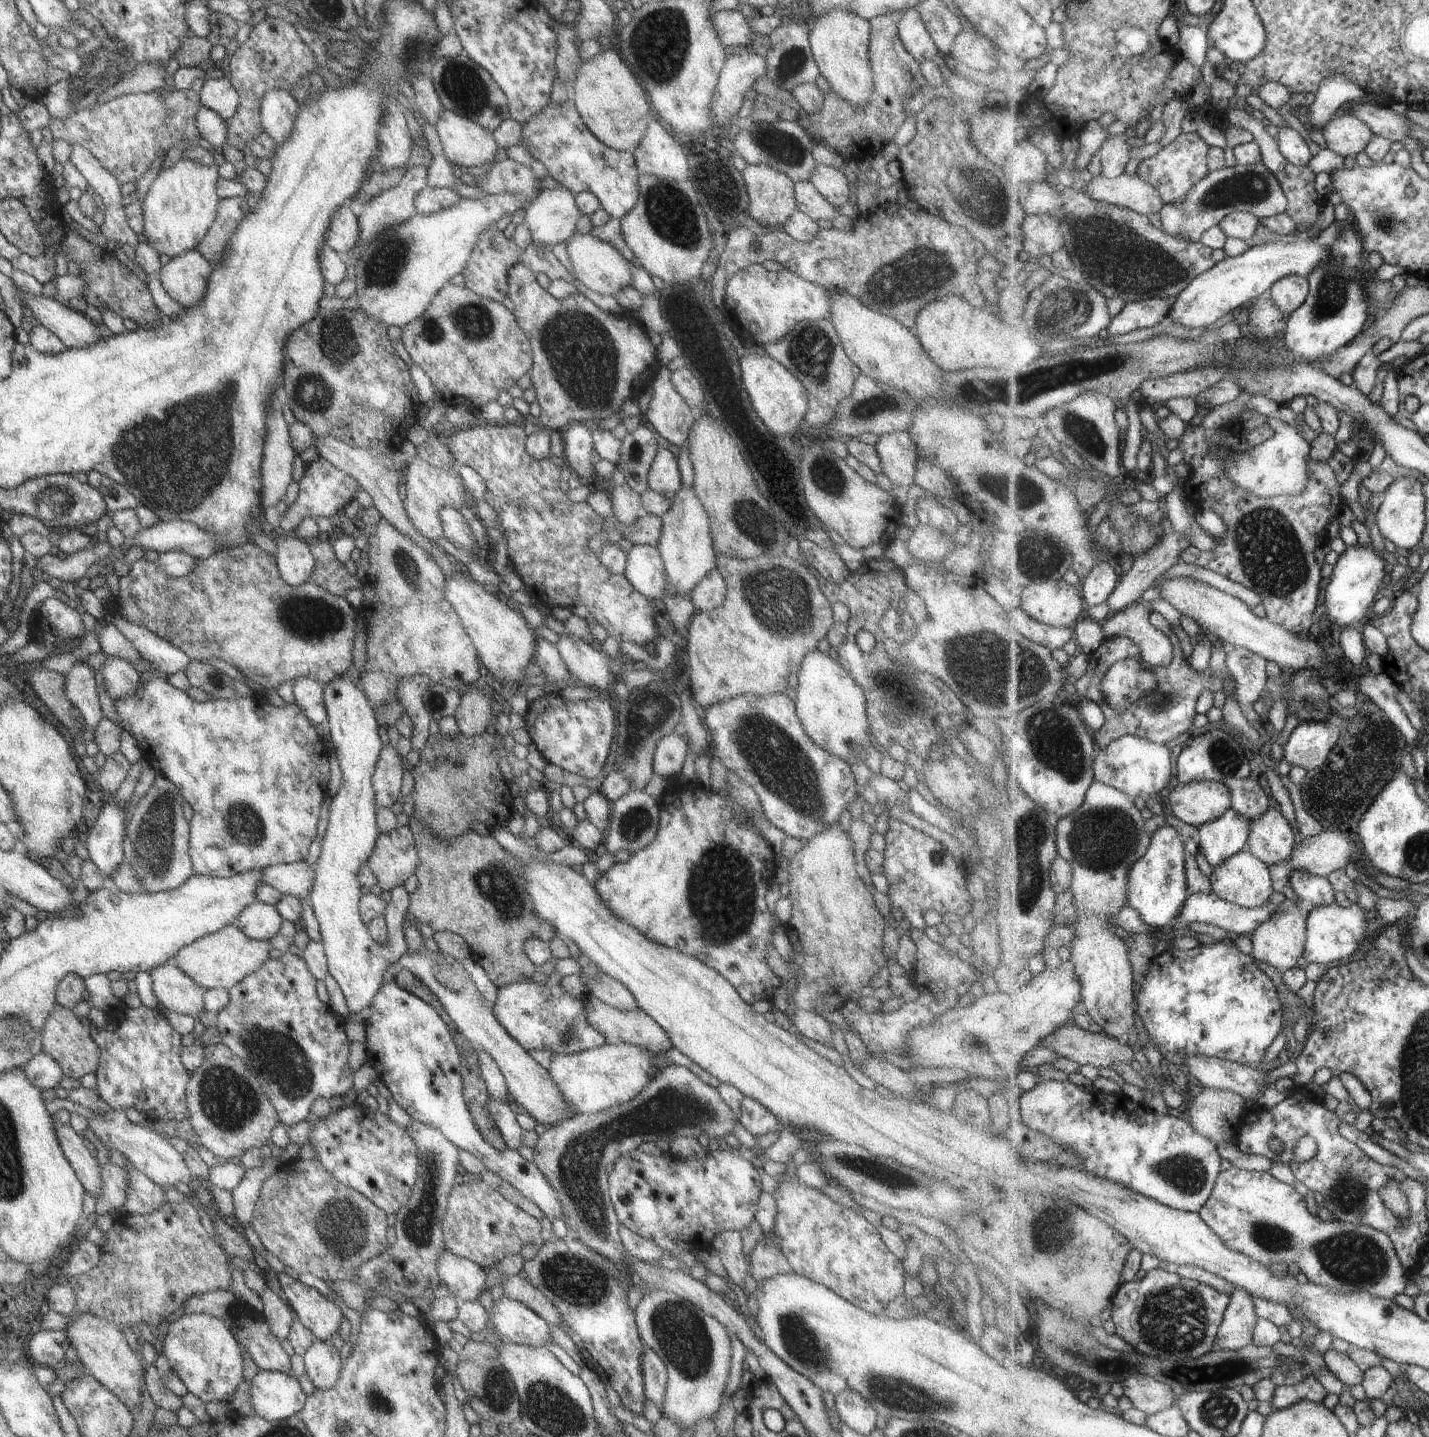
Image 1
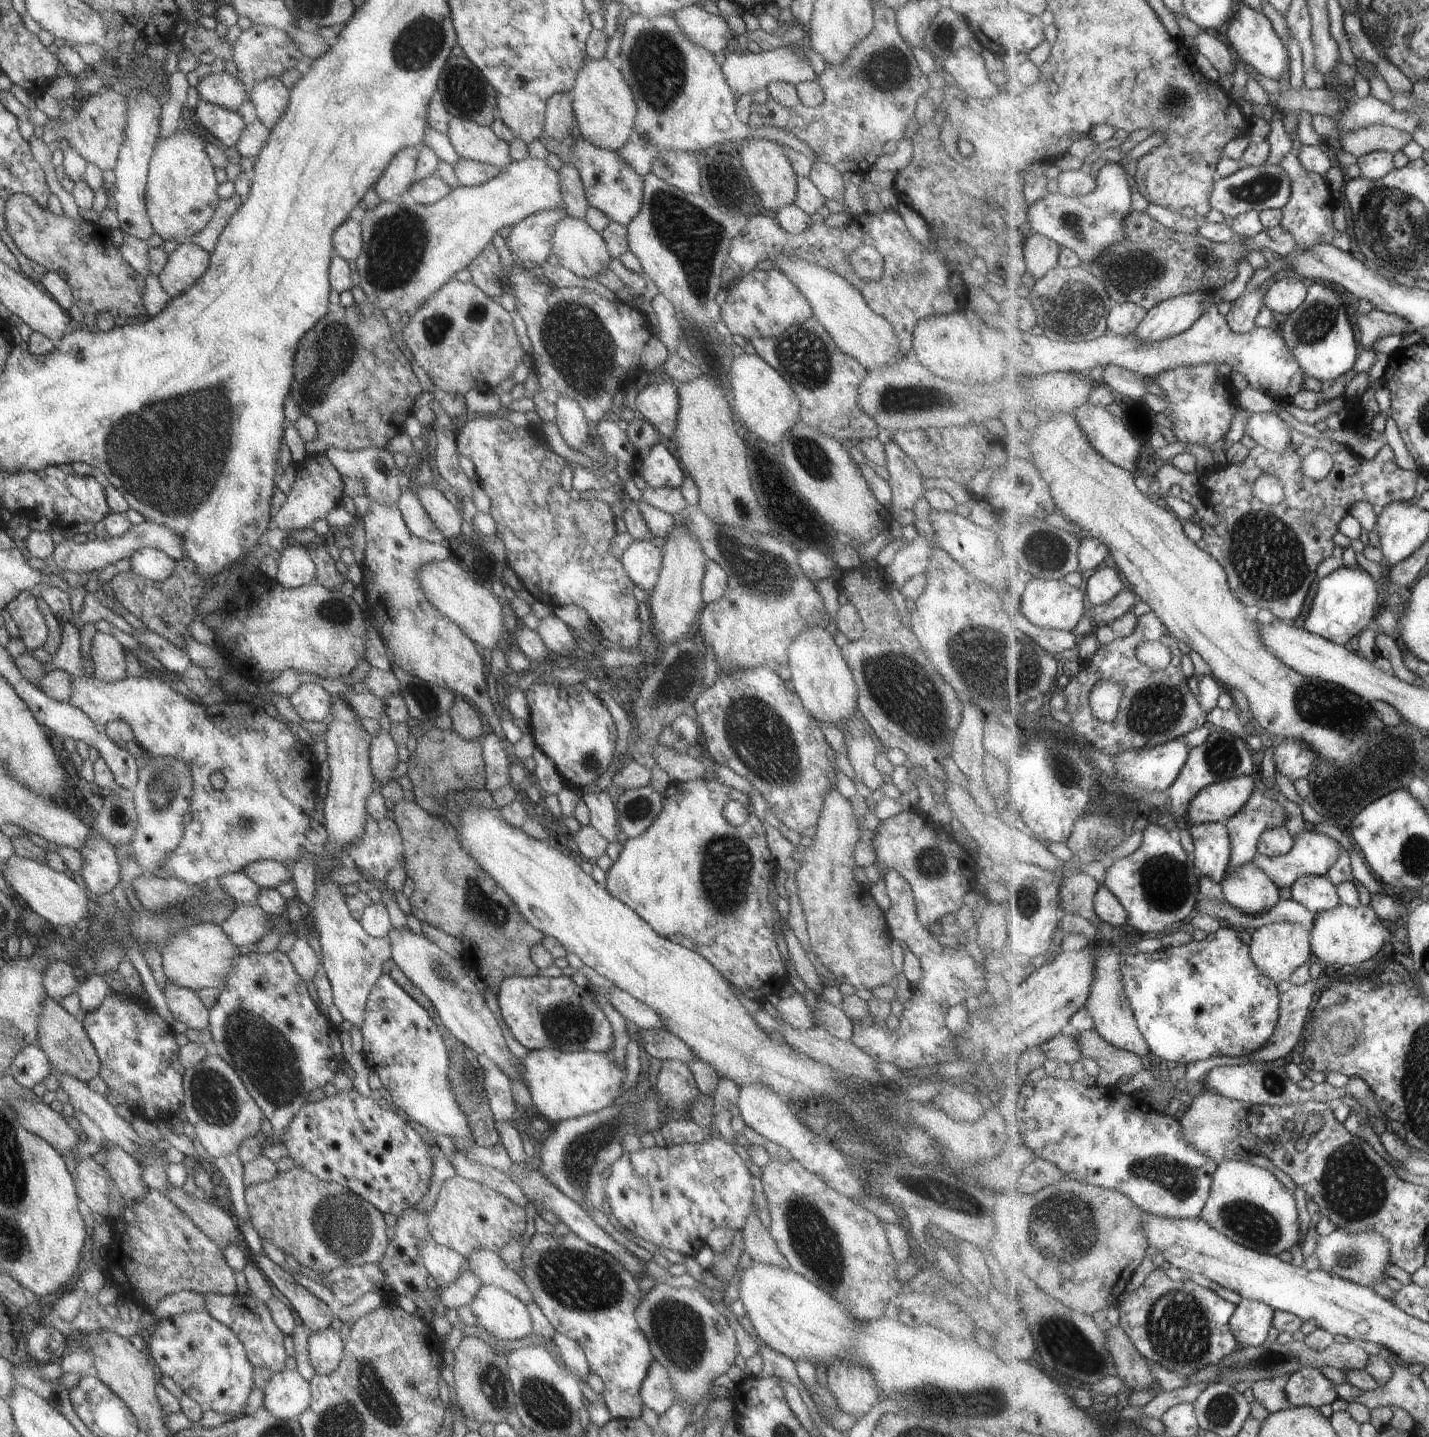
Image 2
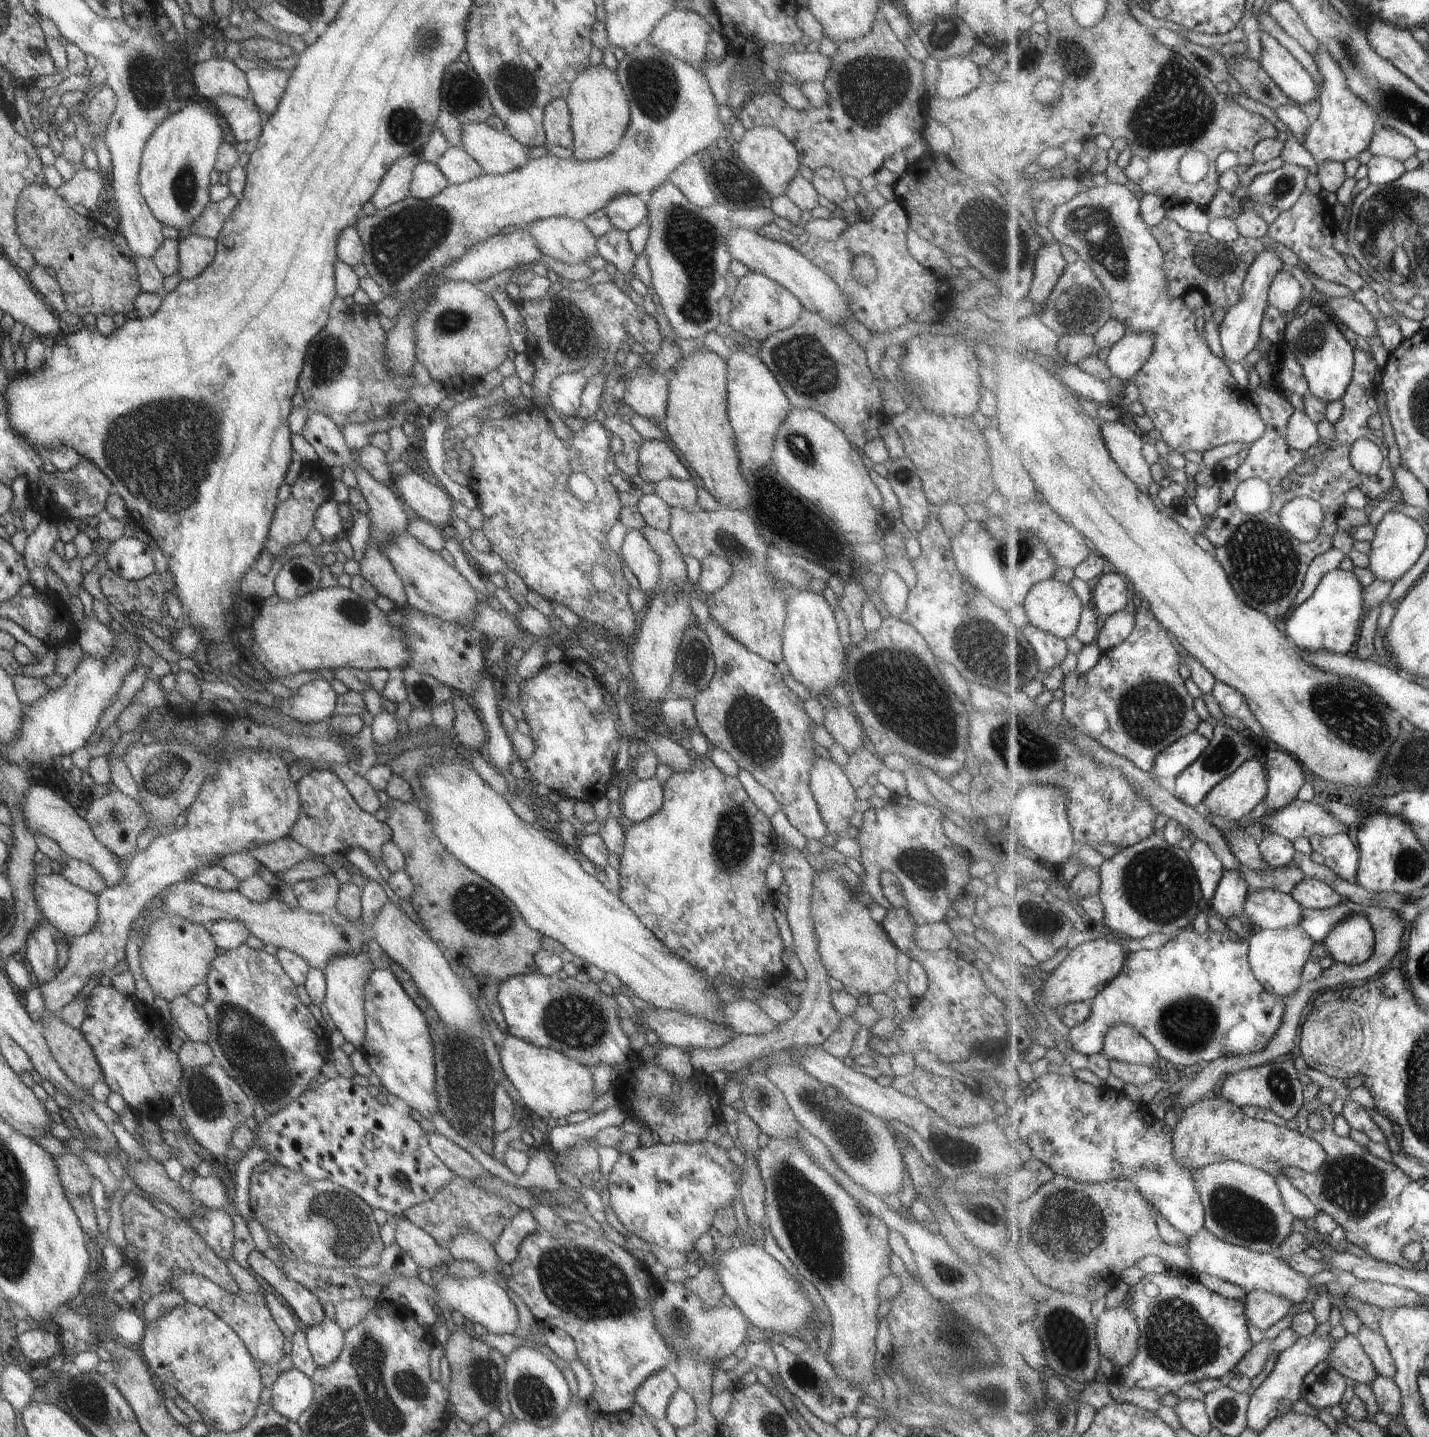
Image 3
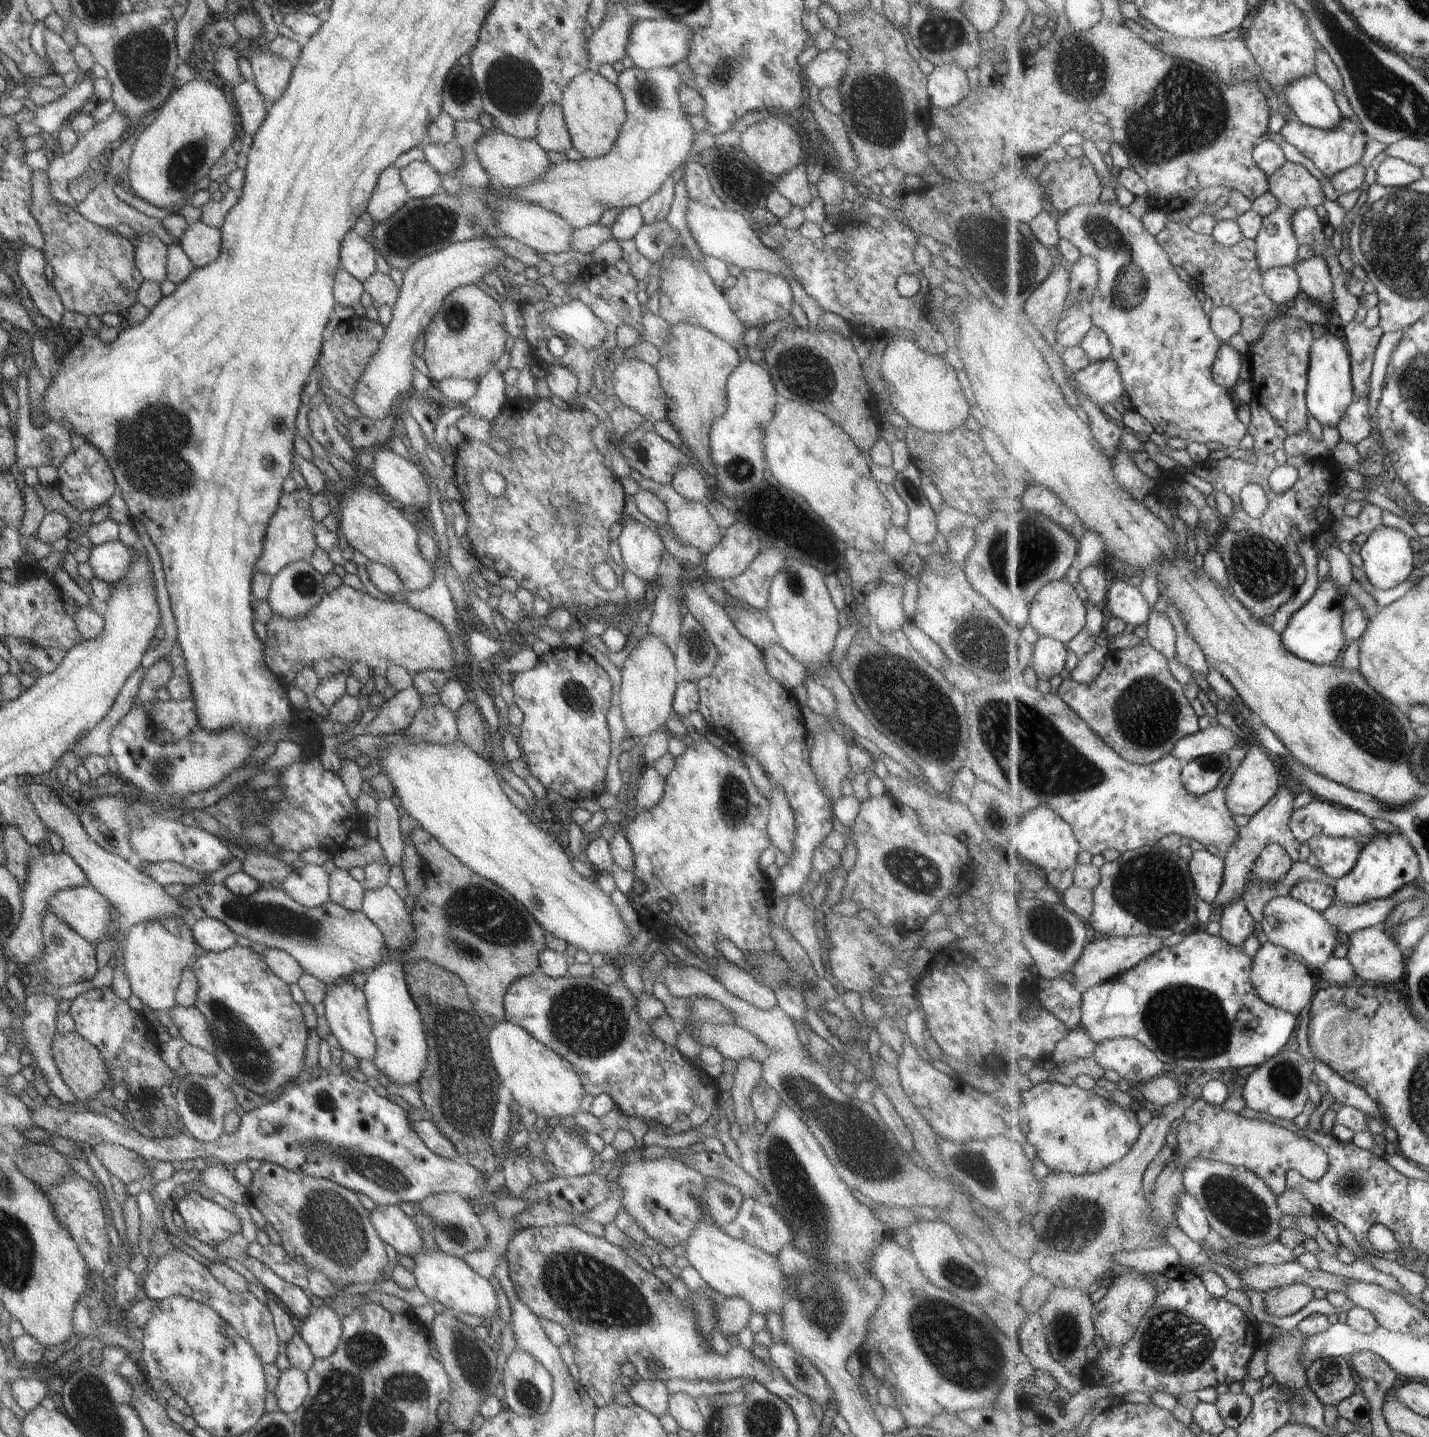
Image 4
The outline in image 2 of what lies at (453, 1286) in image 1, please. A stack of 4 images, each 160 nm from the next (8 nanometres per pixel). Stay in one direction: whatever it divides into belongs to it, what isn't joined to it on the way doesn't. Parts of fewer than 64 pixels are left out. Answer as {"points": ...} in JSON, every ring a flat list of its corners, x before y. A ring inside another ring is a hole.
{"points":[[427,1236,418,1243,423,1266,431,1275,438,1290,443,1290,463,1271,469,1270,466,1258,453,1249,438,1245]]}

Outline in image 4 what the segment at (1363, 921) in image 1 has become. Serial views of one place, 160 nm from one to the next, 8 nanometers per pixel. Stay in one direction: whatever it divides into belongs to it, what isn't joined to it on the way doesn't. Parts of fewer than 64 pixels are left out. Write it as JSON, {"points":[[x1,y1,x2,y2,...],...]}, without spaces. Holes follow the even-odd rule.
{"points":[[1383,924,1352,932,1344,940,1348,943,1345,957,1354,966,1354,971,1360,978,1381,985,1398,985,1405,979,1408,953,1386,933]]}

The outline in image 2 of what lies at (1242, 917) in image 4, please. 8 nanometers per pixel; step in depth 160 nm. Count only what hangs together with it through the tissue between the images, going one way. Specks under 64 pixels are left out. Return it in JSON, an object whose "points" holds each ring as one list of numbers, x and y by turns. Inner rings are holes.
{"points":[[1256,790,1248,803,1232,818,1226,821,1232,836,1232,862,1229,869,1234,869,1246,862,1253,861,1258,854,1259,839,1268,828,1277,828,1287,822,1287,812,1272,798,1267,798,1263,791]]}

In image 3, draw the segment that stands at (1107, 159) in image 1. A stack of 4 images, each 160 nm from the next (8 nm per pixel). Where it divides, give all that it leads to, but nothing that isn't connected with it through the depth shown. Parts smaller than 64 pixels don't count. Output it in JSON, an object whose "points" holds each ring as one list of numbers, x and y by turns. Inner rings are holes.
{"points":[[1107,182,1102,187,1091,187,1079,193,1068,203,1055,207,1045,235,1061,244,1074,248,1081,259,1092,266,1095,274,1104,282,1112,300,1112,318,1122,320,1128,330,1151,331,1155,339,1154,350,1145,366,1136,374,1139,402,1145,414,1155,421,1164,442,1175,454,1193,450,1207,452,1215,446,1241,441,1253,444,1268,429,1259,409,1247,388,1239,388,1235,376,1227,364,1211,352,1205,338,1194,329,1197,311,1188,307,1184,299,1173,298,1168,291,1170,280,1164,269,1164,254,1150,226,1143,222,1139,212,1139,200,1129,190,1129,184]]}

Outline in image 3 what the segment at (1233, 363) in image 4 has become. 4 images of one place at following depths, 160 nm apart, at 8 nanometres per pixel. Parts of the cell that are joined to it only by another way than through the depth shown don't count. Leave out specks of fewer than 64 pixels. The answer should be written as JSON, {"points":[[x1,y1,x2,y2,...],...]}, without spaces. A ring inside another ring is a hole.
{"points":[[1270,245,1257,257,1256,262,1249,269,1248,278,1245,279,1240,301,1225,314,1219,325,1223,353,1231,362,1242,362,1243,358,1257,346,1257,342,1262,340,1261,322,1263,322,1263,316,1266,315,1267,306,1270,305,1268,301,1270,286,1277,273,1285,266,1281,258,1275,254,1274,248,1275,245]]}

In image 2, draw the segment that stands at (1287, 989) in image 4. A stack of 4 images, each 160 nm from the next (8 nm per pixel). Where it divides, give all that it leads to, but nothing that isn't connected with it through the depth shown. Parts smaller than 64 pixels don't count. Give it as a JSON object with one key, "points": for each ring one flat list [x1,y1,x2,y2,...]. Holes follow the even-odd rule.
{"points":[[1284,922,1265,925,1251,933,1249,945,1252,959,1260,971,1277,983,1289,981,1299,967,1314,959,1312,933,1304,924]]}

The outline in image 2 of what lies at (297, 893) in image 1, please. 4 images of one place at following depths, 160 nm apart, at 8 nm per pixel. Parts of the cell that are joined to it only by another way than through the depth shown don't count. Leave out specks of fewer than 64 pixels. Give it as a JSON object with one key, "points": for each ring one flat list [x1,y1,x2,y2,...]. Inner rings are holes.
{"points":[[267,859,253,861,247,867,242,868,240,872,257,886,266,889,275,889,281,882,291,882,291,871,287,865]]}

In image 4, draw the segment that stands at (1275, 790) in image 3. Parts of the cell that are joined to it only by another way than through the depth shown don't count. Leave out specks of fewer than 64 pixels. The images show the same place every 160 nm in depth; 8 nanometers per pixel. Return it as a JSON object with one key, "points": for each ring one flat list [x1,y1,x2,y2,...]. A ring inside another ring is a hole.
{"points":[[1285,785,1281,786,1271,802,1267,803,1257,814,1254,814,1248,824,1241,828,1240,838,1236,846,1225,854,1224,887,1221,888,1220,895,1217,896,1214,903,1215,912,1223,909,1229,901,1243,897,1242,894,1244,893,1248,876,1254,868,1255,861,1259,858,1261,851,1271,843,1282,844,1288,850,1289,856,1292,856,1295,863,1297,860,1301,860,1301,852,1299,852,1301,842,1297,840,1293,829,1289,826,1289,821,1296,809,1295,799,1295,794,1291,794,1289,788,1285,787]]}

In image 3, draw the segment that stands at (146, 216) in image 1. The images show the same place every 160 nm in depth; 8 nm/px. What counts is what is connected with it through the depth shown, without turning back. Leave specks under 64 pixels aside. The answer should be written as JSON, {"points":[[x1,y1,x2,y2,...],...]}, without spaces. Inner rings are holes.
{"points":[[182,102,175,114,169,114,149,135,144,144,137,173,138,187,149,207,149,212,160,225,176,228,178,231,188,226,204,211,210,201,208,197,209,172,211,172,221,139,221,122,210,102]]}

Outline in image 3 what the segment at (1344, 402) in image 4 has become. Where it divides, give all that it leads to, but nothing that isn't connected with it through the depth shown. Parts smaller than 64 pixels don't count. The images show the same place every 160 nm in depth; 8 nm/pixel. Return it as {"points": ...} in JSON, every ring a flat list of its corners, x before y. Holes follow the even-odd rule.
{"points":[[1313,302,1308,310,1286,326,1286,343,1294,356,1302,364,1304,377,1308,380,1310,392,1328,402,1343,398,1356,368,1356,350,1349,344,1337,324,1327,312,1320,308,1322,304]]}

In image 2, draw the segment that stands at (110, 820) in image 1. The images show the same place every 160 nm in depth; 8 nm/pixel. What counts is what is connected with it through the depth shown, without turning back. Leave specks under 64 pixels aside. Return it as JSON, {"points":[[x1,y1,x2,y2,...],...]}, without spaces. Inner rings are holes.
{"points":[[90,828,86,843,80,848,78,874,95,896,109,893,120,884,119,863,114,846]]}

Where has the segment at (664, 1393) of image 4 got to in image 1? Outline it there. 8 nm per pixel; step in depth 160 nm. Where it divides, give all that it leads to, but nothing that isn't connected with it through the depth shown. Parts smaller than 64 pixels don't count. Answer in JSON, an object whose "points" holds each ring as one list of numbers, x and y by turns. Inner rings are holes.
{"points":[[645,1349,640,1356,640,1367,644,1397,659,1407,666,1387,665,1365,651,1349]]}

